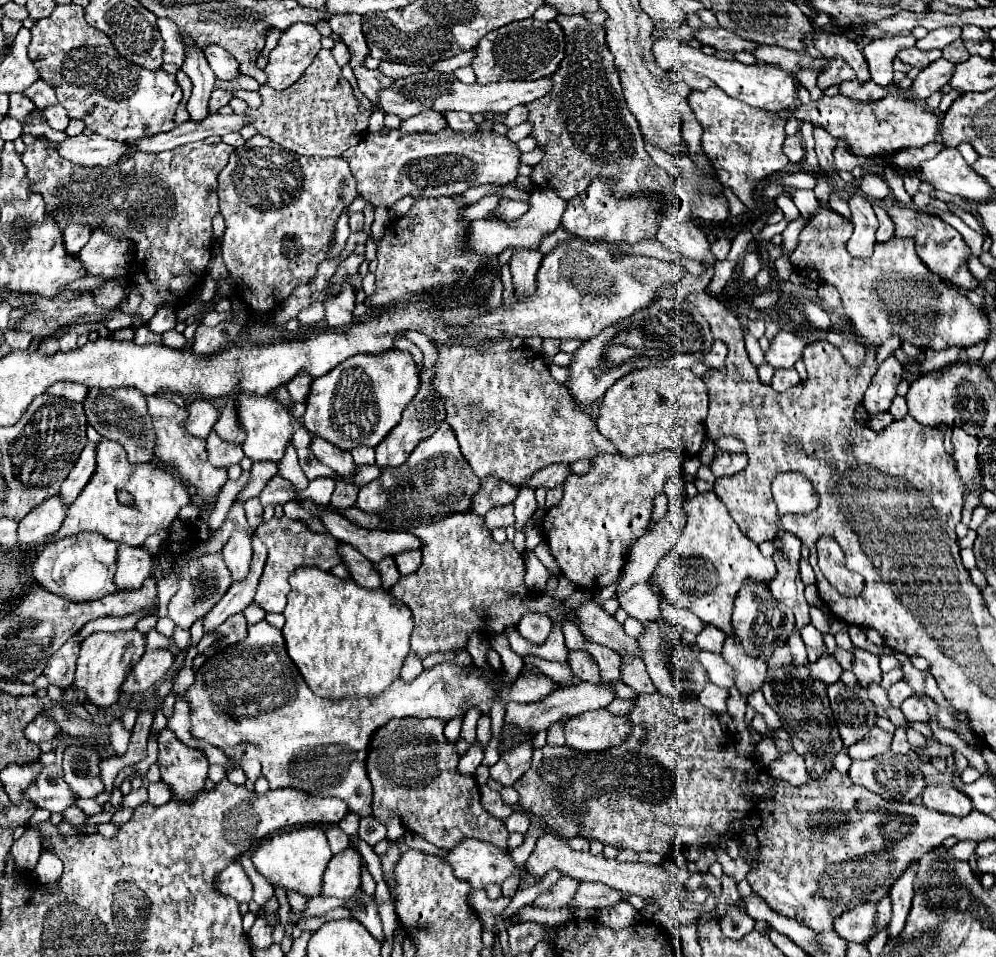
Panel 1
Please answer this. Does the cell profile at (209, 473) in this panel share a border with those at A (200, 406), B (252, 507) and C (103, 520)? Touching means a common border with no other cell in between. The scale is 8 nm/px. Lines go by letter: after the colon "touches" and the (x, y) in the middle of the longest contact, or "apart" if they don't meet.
A: touches (190, 432)
B: apart
C: touches (183, 481)

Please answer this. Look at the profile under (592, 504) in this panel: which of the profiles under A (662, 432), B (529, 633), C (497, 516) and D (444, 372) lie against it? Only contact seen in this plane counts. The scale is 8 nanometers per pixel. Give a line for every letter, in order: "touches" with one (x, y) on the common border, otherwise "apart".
A: touches (651, 453)
B: apart
C: apart
D: touches (604, 454)

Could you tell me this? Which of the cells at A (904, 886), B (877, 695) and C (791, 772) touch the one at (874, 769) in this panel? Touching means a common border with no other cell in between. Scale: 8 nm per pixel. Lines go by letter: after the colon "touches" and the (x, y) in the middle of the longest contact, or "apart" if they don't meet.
A: apart
B: apart
C: apart

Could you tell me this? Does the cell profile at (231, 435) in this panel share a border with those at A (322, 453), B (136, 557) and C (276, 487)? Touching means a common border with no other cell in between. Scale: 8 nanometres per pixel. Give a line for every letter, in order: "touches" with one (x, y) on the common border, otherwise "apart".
A: apart
B: apart
C: apart

